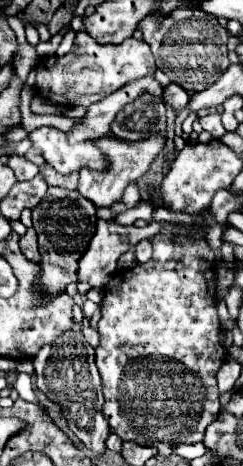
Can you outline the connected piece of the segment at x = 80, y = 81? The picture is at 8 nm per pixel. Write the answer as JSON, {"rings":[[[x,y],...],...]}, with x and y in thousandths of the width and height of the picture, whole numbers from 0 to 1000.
{"rings":[[[321,69],[313,86],[305,86],[305,112],[239,124],[239,120],[206,120],[181,124],[148,155],[148,172],[156,172],[156,202],[239,227],[370,227],[379,219],[403,219],[420,210],[436,210],[444,202],[477,197],[486,189],[502,189],[510,180],[593,167],[593,163],[626,163],[642,150],[642,133],[634,120],[617,112],[617,99],[593,86],[560,86],[560,82],[527,82],[494,94],[395,94],[387,86],[370,86],[370,77],[354,77],[354,69]]]}

